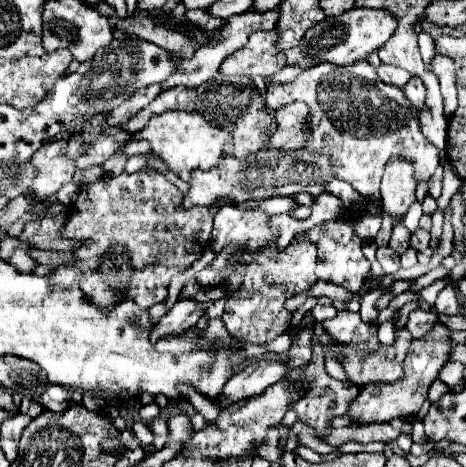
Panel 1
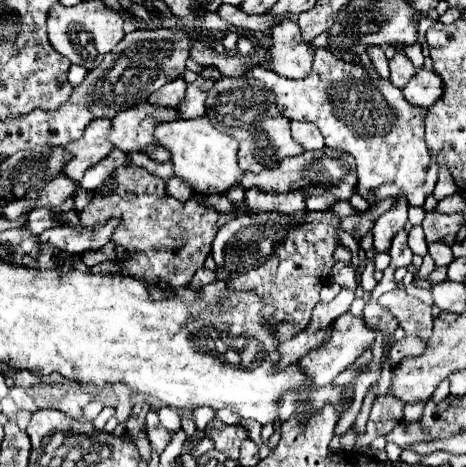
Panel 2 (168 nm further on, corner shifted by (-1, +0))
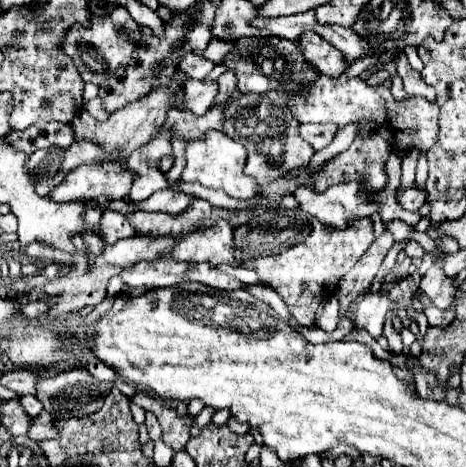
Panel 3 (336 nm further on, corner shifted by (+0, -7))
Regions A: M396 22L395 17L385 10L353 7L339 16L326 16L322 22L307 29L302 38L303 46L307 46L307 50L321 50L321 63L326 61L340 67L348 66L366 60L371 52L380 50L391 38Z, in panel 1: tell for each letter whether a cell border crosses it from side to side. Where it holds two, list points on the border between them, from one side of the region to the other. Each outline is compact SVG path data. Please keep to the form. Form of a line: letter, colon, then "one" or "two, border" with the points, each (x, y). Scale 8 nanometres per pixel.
A: one

